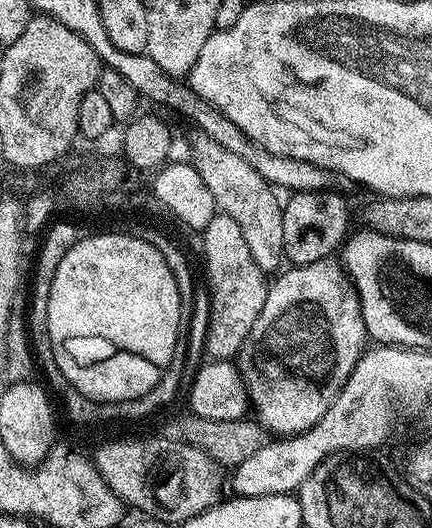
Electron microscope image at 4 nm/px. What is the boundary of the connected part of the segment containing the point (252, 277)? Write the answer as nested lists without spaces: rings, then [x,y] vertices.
[[[215,213],[201,232],[202,255],[206,258],[206,283],[210,286],[210,320],[206,323],[206,351],[211,360],[233,360],[241,351],[260,309],[268,286],[267,272],[253,260],[242,230],[228,215]]]

